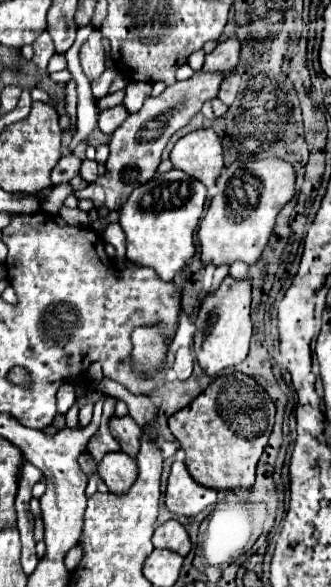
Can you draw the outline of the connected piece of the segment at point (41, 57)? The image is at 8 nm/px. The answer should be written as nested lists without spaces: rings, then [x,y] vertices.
[[[44,29],[44,31],[36,37],[36,41],[32,43],[32,47],[34,47],[34,57],[32,57],[32,61],[36,63],[36,67],[38,67],[40,73],[46,73],[48,59],[54,55],[54,43],[52,43],[52,39],[50,39],[50,33]]]

